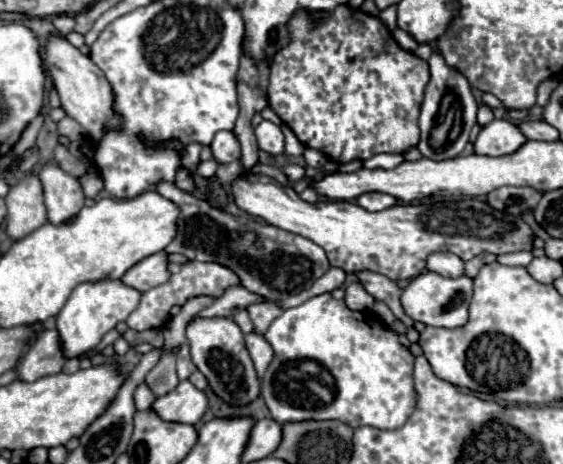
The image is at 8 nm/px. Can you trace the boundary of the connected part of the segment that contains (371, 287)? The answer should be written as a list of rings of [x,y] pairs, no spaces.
[[[361,271],[357,273],[361,285],[365,287],[365,291],[369,295],[373,295],[375,299],[381,299],[383,303],[389,305],[389,309],[393,311],[393,315],[405,323],[407,329],[413,327],[413,321],[403,313],[403,307],[399,303],[399,295],[401,295],[401,289],[391,281],[387,279],[385,275],[379,275],[379,273],[371,273],[371,271]]]

